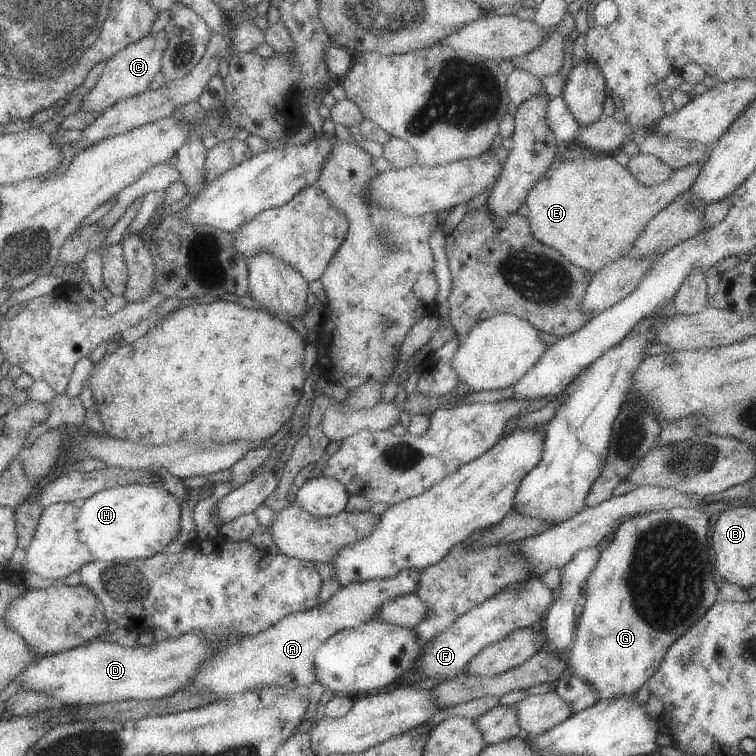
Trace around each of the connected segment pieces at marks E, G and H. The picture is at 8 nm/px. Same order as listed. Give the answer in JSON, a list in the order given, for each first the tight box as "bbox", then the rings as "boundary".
[{"bbox":[525,154,702,274],"boundary":[[[612,154],[579,160],[566,160],[559,157],[548,168],[546,177],[542,178],[526,196],[525,204],[530,211],[528,218],[531,235],[539,242],[558,250],[566,260],[575,266],[594,274],[606,264],[625,257],[632,250],[634,240],[648,226],[648,222],[670,202],[680,198],[680,194],[684,194],[690,189],[702,167],[702,164],[696,164],[696,162],[688,164],[683,168],[674,169],[672,177],[668,178],[666,182],[658,184],[658,187],[646,187],[637,182],[629,168],[621,166]]]},{"bbox":[565,507,719,700],"boundary":[[[675,507],[668,511],[656,511],[634,516],[630,520],[626,520],[626,522],[622,522],[614,532],[614,535],[612,535],[610,546],[600,554],[600,560],[598,560],[596,568],[592,570],[588,580],[586,580],[586,585],[583,589],[586,597],[584,611],[577,623],[578,626],[576,626],[574,646],[565,656],[569,674],[586,680],[586,684],[596,690],[598,700],[610,700],[610,698],[620,698],[621,696],[634,697],[645,682],[658,672],[666,650],[669,650],[670,646],[678,638],[686,634],[695,623],[698,623],[702,616],[717,602],[719,589],[716,587],[716,582],[714,582],[714,568],[709,542],[712,521],[700,509]]]},{"bbox":[74,484,181,561],"boundary":[[[126,484],[100,490],[91,498],[76,503],[78,514],[74,528],[78,540],[88,546],[92,561],[130,561],[146,559],[162,553],[176,540],[181,526],[181,503],[162,486]]]}]

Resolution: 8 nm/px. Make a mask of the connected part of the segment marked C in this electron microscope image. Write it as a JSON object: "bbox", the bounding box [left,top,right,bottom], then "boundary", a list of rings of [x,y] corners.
{"bbox":[81,32,168,114],"boundary":[[[166,32],[151,33],[127,48],[120,50],[118,54],[110,58],[104,66],[104,72],[94,88],[84,96],[81,111],[83,113],[96,114],[114,106],[120,100],[132,98],[147,92],[158,83],[162,70],[163,53],[168,47]]]}

